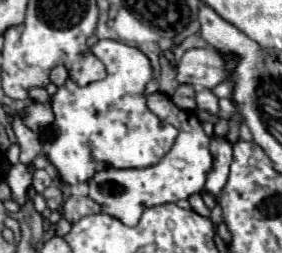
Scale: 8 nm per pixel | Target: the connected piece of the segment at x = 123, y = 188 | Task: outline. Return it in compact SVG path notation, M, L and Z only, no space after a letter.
M163 92L151 94L147 98L147 108L157 118L173 124L179 130L179 136L177 136L173 148L157 164L153 164L149 168L129 168L129 170L107 168L107 170L97 172L89 180L89 198L93 198L97 204L101 204L105 214L119 218L127 226L135 226L145 208L167 204L167 202L179 202L183 198L189 198L195 192L201 192L205 186L207 172L213 166L213 158L209 154L211 140L203 132L201 120L195 116L195 112L179 110L177 106L173 106L171 98Z

